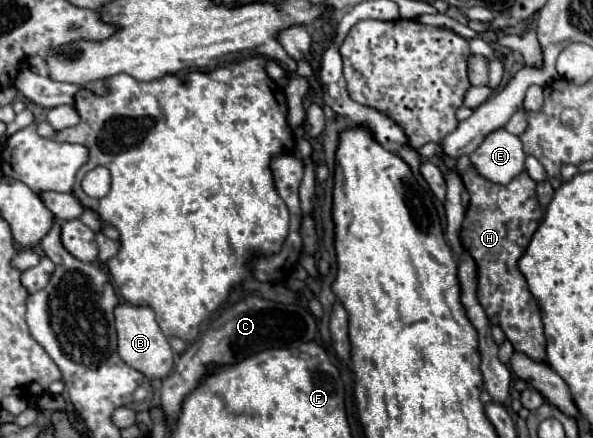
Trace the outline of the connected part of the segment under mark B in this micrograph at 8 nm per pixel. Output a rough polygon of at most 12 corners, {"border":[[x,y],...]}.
{"border":[[148,305],[114,309],[118,353],[150,379],[166,377],[172,349]]}

